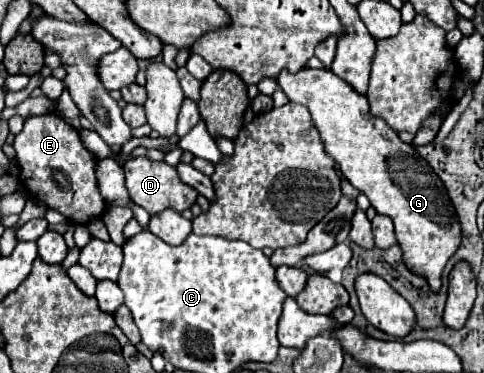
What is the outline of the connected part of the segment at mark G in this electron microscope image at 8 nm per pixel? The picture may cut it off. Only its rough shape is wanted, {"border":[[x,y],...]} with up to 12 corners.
{"border":[[329,68],[281,70],[343,176],[441,288],[461,226],[441,180]]}

